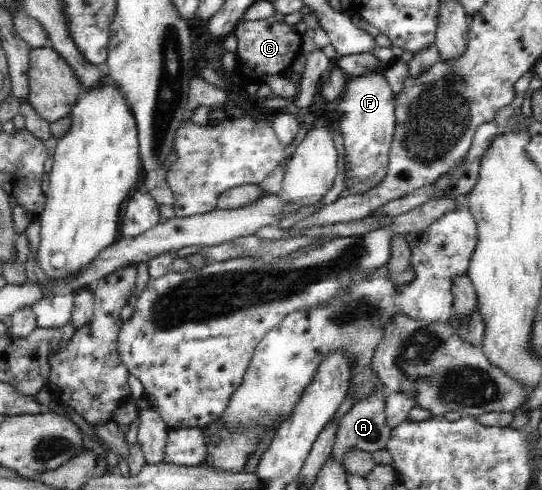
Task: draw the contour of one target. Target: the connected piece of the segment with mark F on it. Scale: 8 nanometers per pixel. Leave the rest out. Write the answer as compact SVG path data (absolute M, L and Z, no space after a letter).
M363 73L346 83L343 101L337 111L339 131L347 149L347 179L351 193L364 194L383 181L396 129L395 99L383 73Z

